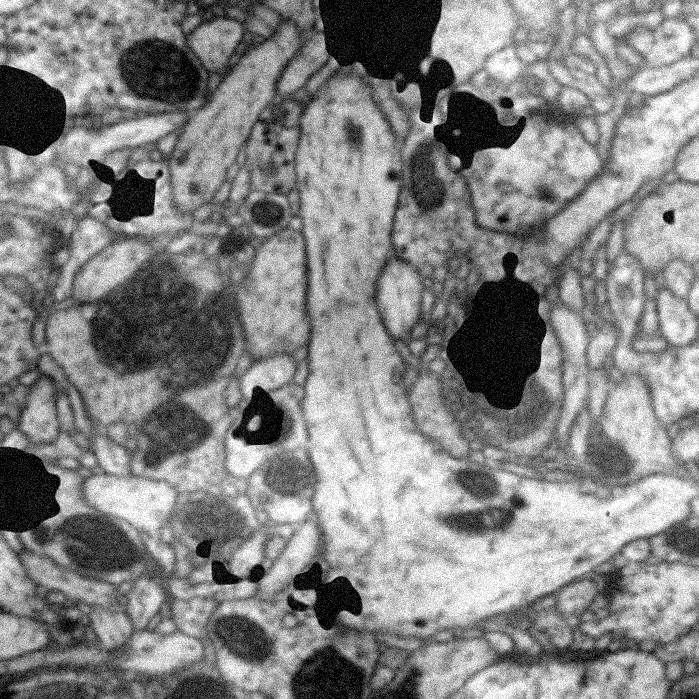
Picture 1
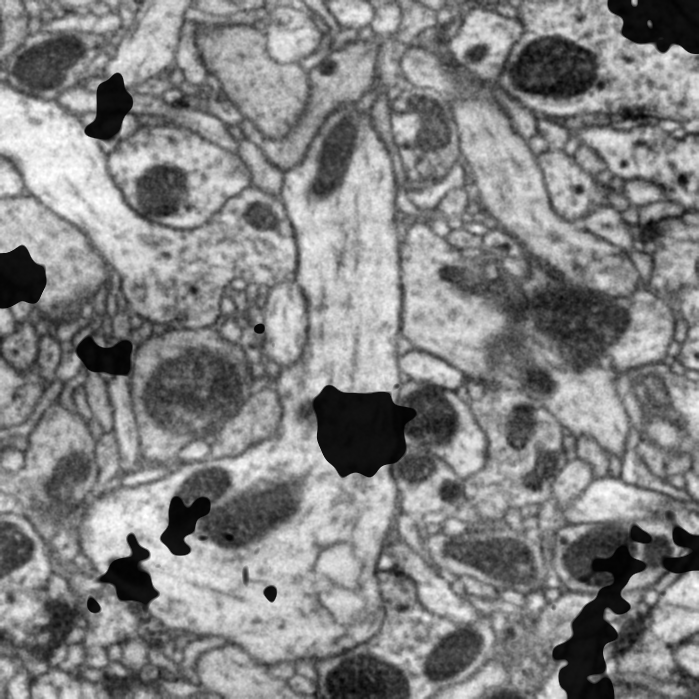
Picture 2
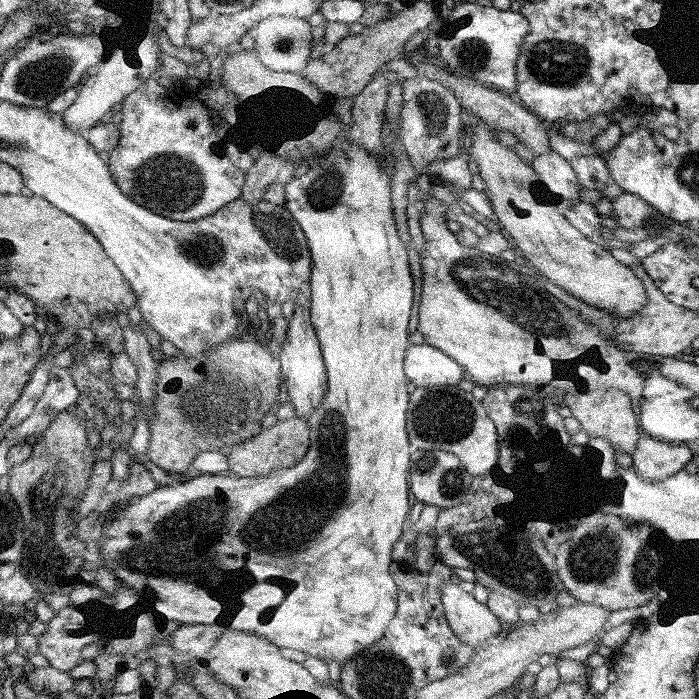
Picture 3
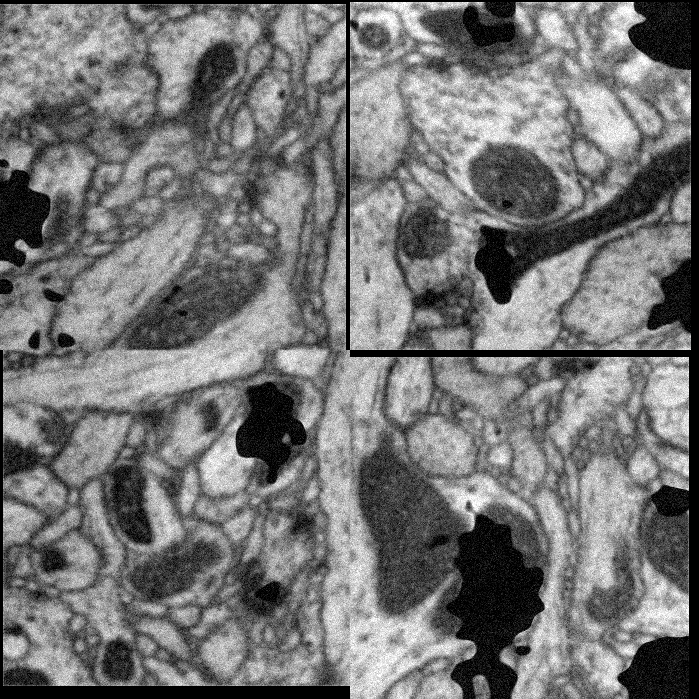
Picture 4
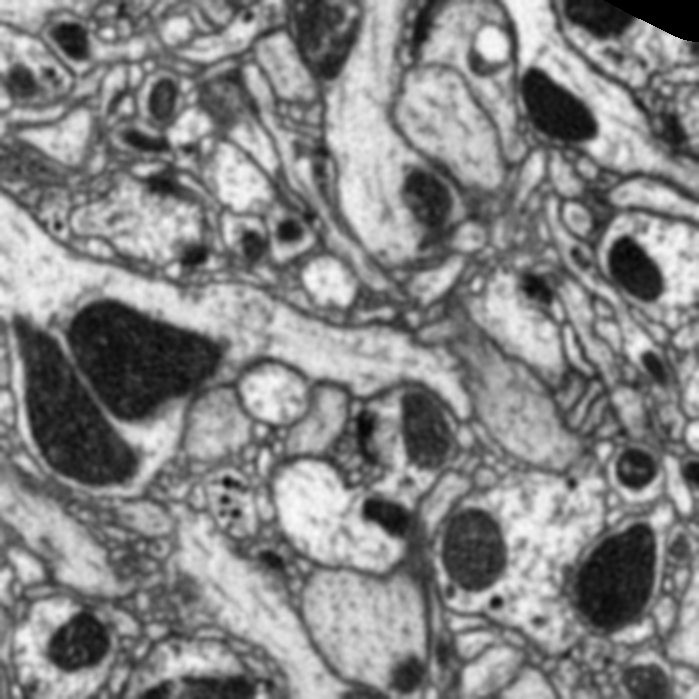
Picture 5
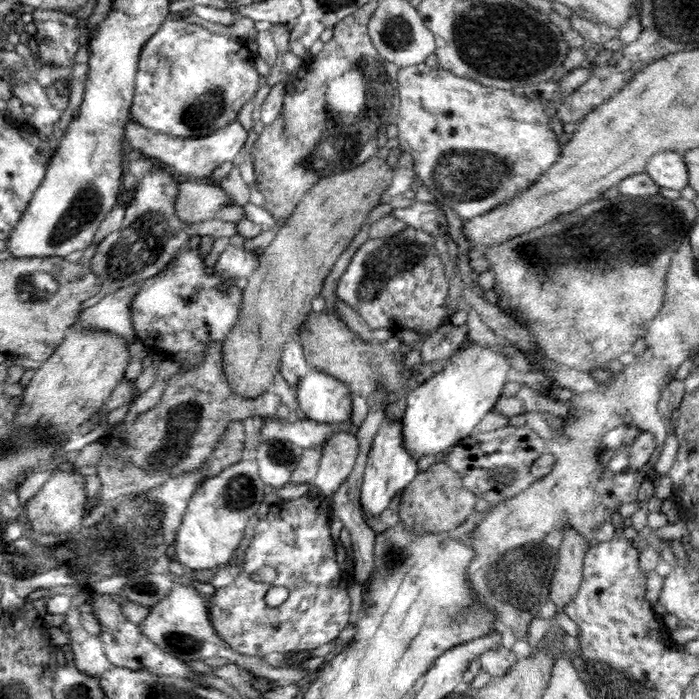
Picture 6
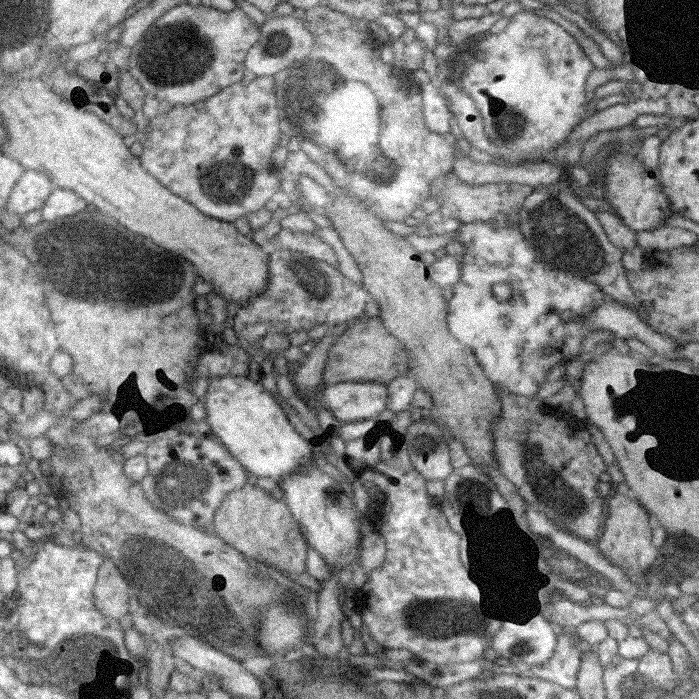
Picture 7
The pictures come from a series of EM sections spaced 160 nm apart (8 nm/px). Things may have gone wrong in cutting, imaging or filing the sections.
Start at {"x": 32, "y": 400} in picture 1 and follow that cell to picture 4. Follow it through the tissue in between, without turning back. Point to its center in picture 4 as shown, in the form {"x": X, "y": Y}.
{"x": 37, "y": 487}

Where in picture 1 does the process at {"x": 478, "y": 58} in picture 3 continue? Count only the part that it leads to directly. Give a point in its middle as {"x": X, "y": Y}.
{"x": 214, "y": 43}

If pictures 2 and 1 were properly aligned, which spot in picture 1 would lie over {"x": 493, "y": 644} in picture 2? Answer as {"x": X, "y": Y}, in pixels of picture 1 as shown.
{"x": 205, "y": 633}

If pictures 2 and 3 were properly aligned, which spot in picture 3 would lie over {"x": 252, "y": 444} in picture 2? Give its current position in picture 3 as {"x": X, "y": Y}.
{"x": 281, "y": 459}

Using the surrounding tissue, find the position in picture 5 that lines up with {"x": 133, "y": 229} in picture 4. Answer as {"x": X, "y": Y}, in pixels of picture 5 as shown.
{"x": 526, "y": 172}

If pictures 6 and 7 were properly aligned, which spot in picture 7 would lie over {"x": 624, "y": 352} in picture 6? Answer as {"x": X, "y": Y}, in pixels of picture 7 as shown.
{"x": 84, "y": 364}

